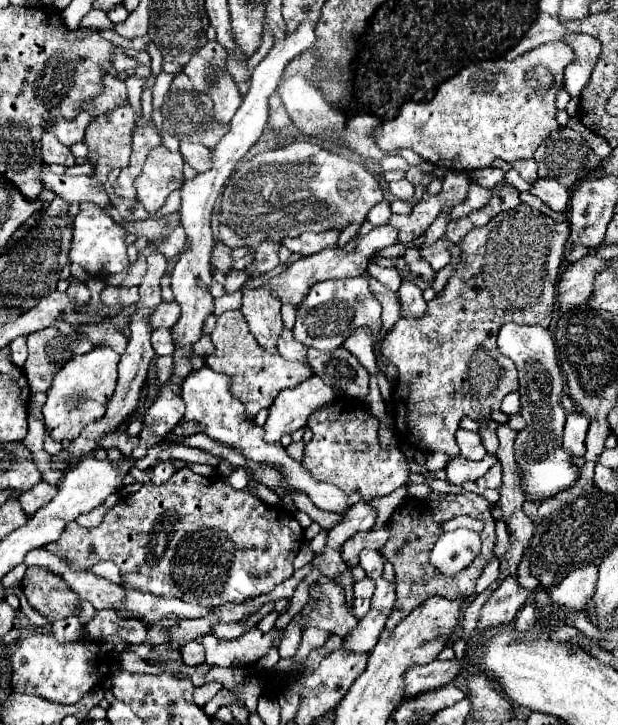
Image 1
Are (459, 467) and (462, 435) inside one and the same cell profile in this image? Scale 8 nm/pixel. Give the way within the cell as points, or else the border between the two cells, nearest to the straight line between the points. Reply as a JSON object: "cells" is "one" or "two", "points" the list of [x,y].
{"cells":"two","points":[[459,455],[463,456],[463,458],[466,458],[467,460],[481,461],[483,460],[483,458],[485,458],[485,456],[488,453]]}

